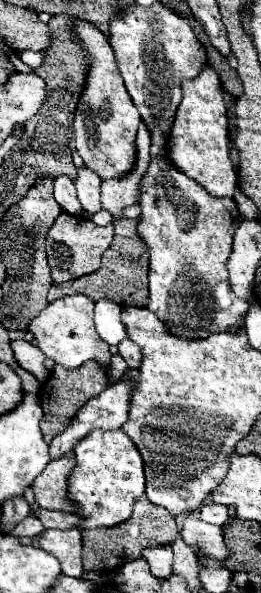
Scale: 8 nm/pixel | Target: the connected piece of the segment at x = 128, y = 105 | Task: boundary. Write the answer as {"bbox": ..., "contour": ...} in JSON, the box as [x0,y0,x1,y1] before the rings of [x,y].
{"bbox":[74,20,140,180],"contour":[[[76,20],[76,34],[80,36],[82,50],[92,58],[88,82],[74,116],[76,150],[84,160],[86,168],[94,170],[100,180],[122,178],[132,172],[136,162],[136,130],[140,124],[140,112],[136,110],[132,98],[126,92],[106,36],[96,30],[96,26],[84,20]]]}

